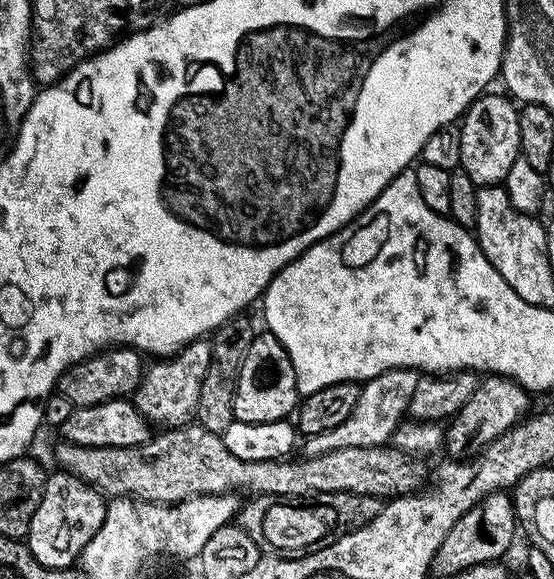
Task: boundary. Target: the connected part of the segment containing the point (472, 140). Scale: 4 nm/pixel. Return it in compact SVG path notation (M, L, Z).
M485 91L468 106L458 128L462 139L460 168L476 186L499 185L510 175L510 167L520 155L517 102L503 92Z

